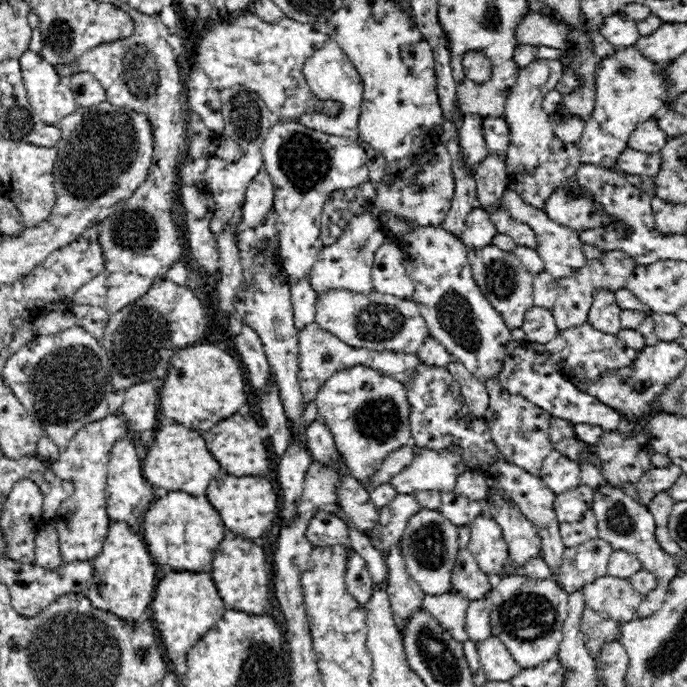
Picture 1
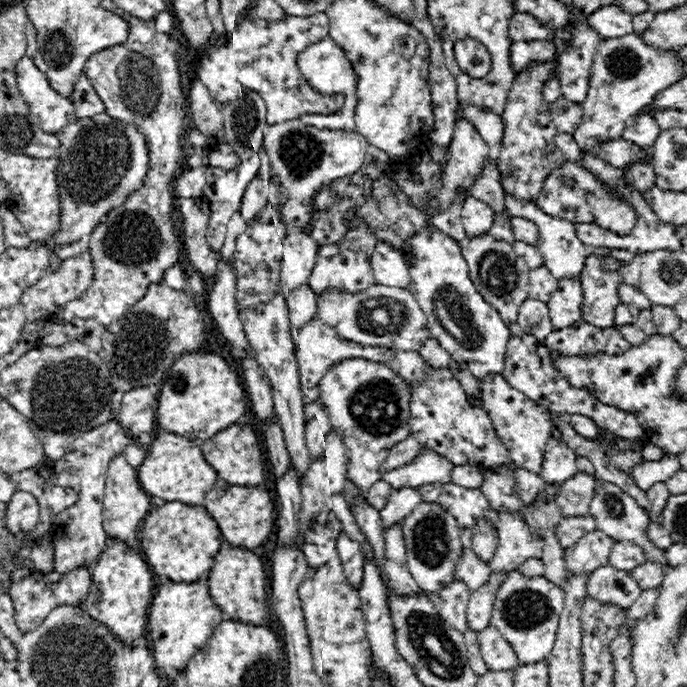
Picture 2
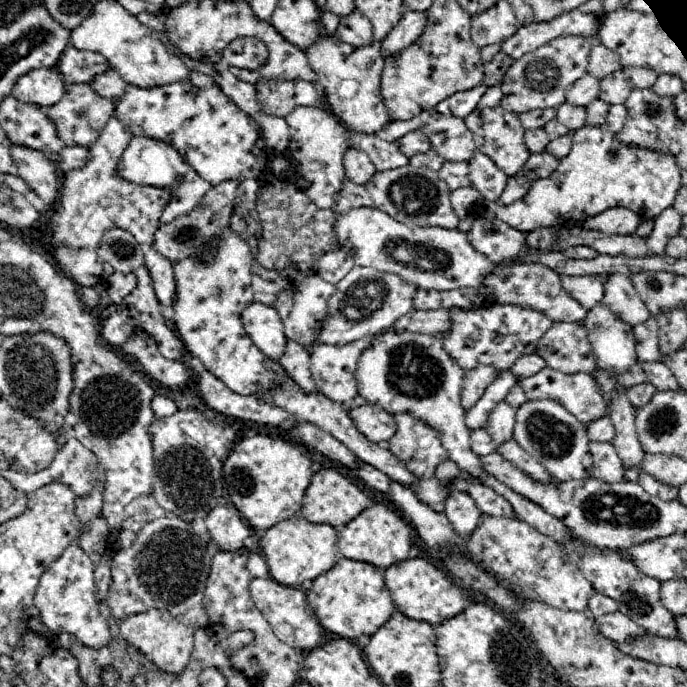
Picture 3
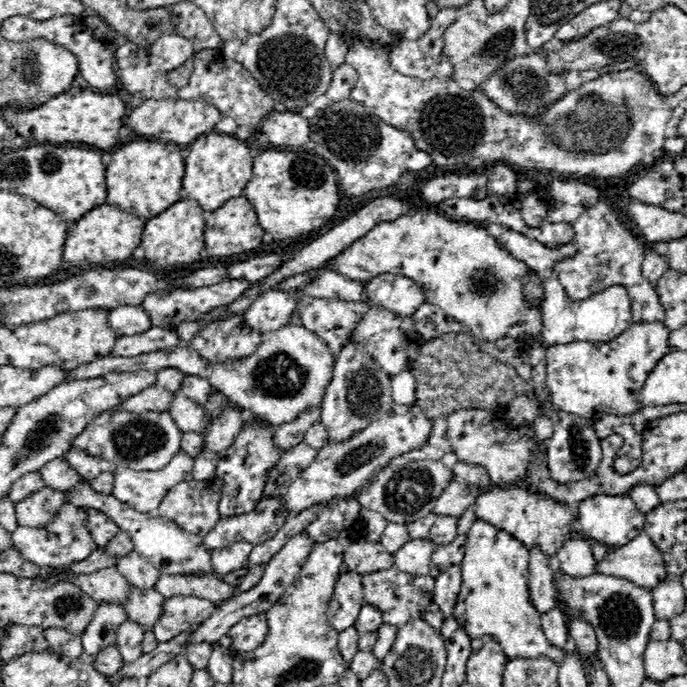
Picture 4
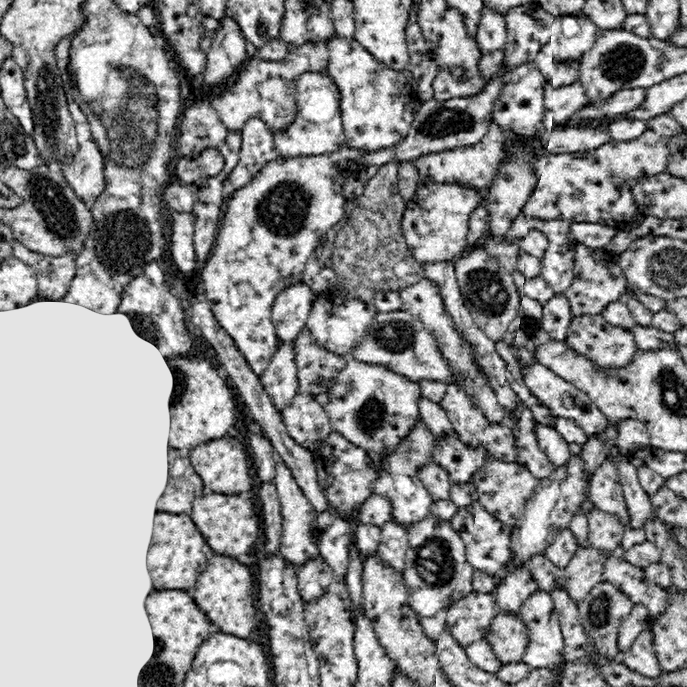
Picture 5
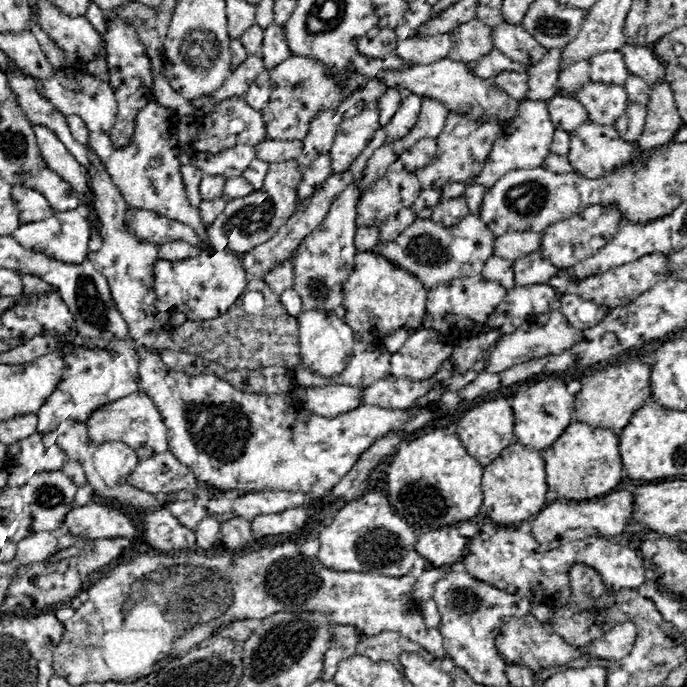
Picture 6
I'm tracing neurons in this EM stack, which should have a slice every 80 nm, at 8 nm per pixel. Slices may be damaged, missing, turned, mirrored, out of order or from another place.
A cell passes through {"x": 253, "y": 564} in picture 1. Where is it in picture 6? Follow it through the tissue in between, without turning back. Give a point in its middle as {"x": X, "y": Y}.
{"x": 609, "y": 396}

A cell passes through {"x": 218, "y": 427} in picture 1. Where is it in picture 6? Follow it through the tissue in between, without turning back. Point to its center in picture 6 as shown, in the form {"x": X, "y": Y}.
{"x": 484, "y": 430}

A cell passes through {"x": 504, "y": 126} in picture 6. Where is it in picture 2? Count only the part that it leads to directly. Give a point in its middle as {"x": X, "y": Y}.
{"x": 468, "y": 505}

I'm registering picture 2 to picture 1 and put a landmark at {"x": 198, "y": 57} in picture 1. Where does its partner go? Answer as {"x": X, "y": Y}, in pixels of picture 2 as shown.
{"x": 199, "y": 65}

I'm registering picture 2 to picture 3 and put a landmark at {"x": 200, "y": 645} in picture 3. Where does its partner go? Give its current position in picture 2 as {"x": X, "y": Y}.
{"x": 35, "y": 477}

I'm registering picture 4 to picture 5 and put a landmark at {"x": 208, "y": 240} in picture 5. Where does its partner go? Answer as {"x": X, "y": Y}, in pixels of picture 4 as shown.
{"x": 455, "y": 208}

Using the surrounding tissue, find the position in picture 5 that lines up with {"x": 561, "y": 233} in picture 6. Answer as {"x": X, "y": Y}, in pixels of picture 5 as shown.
{"x": 392, "y": 587}

